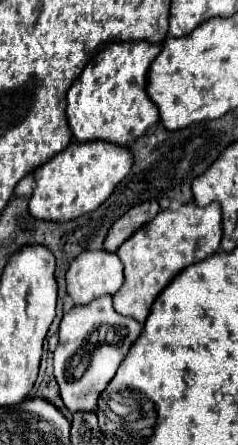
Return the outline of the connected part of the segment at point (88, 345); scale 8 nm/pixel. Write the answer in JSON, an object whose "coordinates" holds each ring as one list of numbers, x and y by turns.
{"coordinates":[[103,295,95,301,91,301,89,305,75,305,69,311,65,311,61,325,59,325,59,343,55,349,55,379,61,389,61,399,71,413,97,411,99,395,103,393,107,383,115,377,119,365,127,357,127,351,137,341,141,331,143,331,143,325,139,321,135,321,131,317,123,317,113,309,111,295]]}

